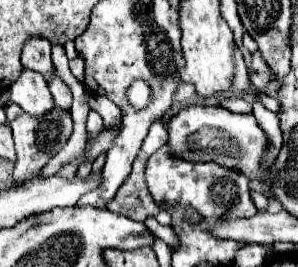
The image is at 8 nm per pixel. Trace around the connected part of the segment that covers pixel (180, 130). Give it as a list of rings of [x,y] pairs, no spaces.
[[[189,106],[169,120],[169,146],[171,152],[183,160],[217,162],[219,166],[245,172],[249,180],[269,180],[269,168],[263,168],[269,138],[259,128],[253,114],[235,114],[215,106]]]

